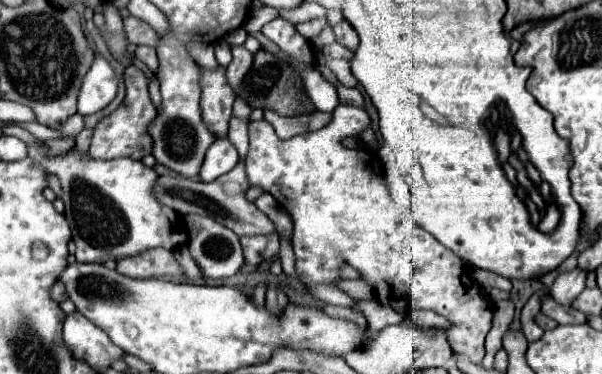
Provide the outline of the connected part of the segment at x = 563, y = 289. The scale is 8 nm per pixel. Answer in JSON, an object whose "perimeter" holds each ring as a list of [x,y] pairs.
{"perimeter":[[[574,268],[570,272],[564,272],[556,278],[554,286],[550,288],[550,294],[554,296],[556,302],[560,304],[570,304],[584,288],[586,288],[586,270],[582,268]]]}

